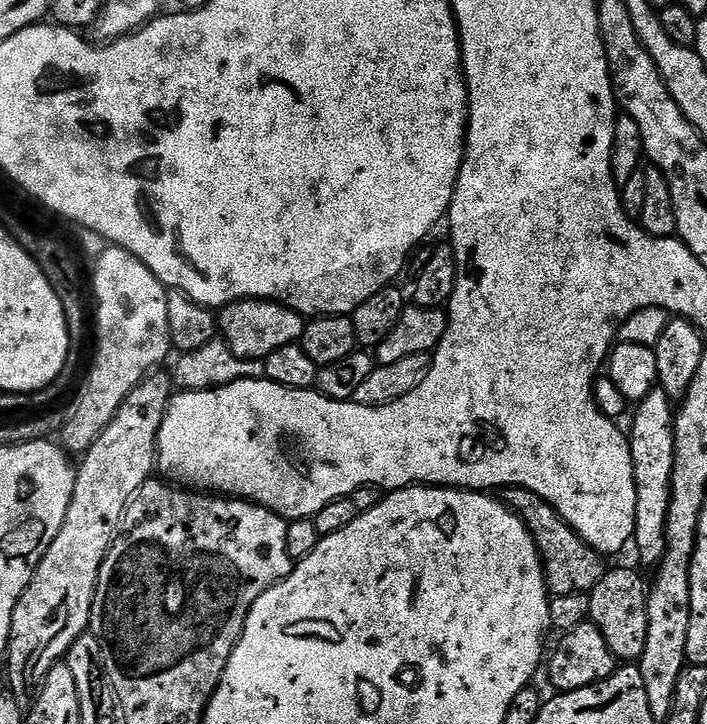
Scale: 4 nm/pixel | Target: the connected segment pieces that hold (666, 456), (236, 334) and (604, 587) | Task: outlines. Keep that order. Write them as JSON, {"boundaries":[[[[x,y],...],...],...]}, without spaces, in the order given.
{"boundaries":[[[[658,386],[652,389],[652,392],[646,394],[635,405],[636,413],[632,416],[632,432],[627,433],[626,443],[628,442],[627,455],[632,461],[632,477],[636,483],[636,493],[638,502],[636,503],[636,535],[634,537],[634,549],[640,555],[640,560],[649,566],[659,564],[664,556],[667,544],[664,538],[666,518],[668,517],[668,507],[672,497],[672,466],[674,462],[674,404],[668,399],[667,394]]],[[[235,300],[218,312],[218,332],[228,348],[238,358],[262,360],[287,344],[294,344],[304,337],[306,320],[299,312],[279,304],[276,300]]],[[[612,568],[605,571],[604,577],[587,593],[590,602],[588,611],[590,623],[602,630],[606,646],[615,654],[617,661],[639,661],[642,650],[646,650],[646,626],[648,625],[648,588],[632,568]]]]}

